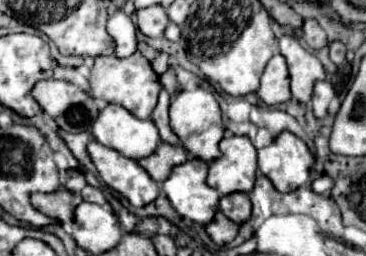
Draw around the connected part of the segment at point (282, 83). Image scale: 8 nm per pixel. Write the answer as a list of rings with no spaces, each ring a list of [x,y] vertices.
[[[275,52],[273,58],[267,62],[267,68],[261,76],[261,86],[257,90],[257,96],[269,106],[291,100],[289,72],[287,72],[285,58],[279,52]]]

